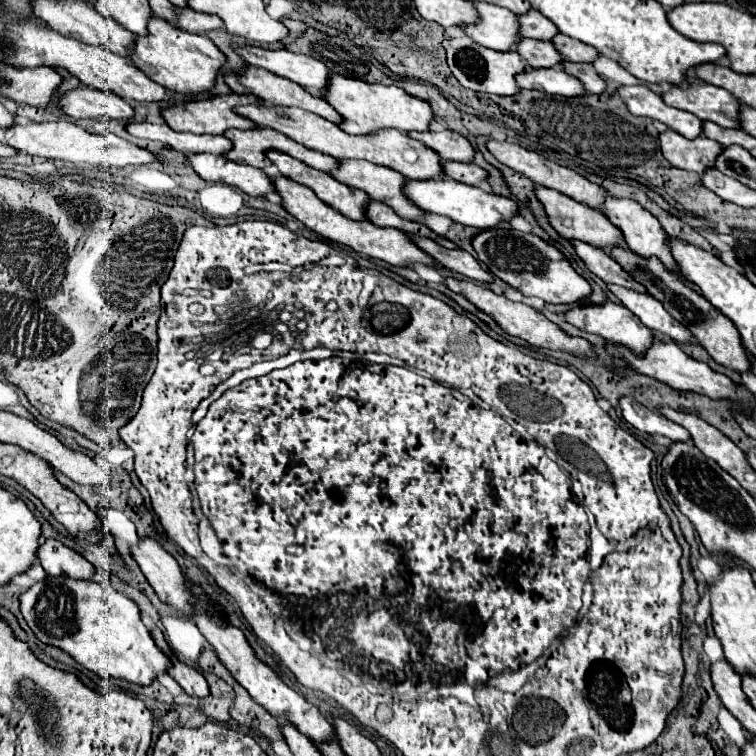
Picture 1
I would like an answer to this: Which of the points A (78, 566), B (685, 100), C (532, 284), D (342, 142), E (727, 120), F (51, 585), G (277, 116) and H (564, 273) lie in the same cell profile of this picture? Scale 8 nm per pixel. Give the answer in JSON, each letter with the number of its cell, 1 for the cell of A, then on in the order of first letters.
{"A":1,"B":2,"C":3,"D":4,"E":2,"F":5,"G":4,"H":3}

